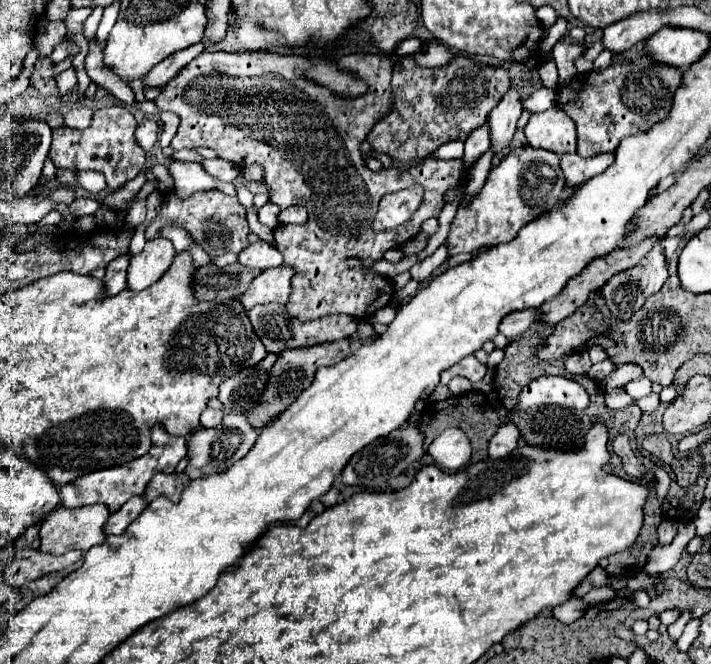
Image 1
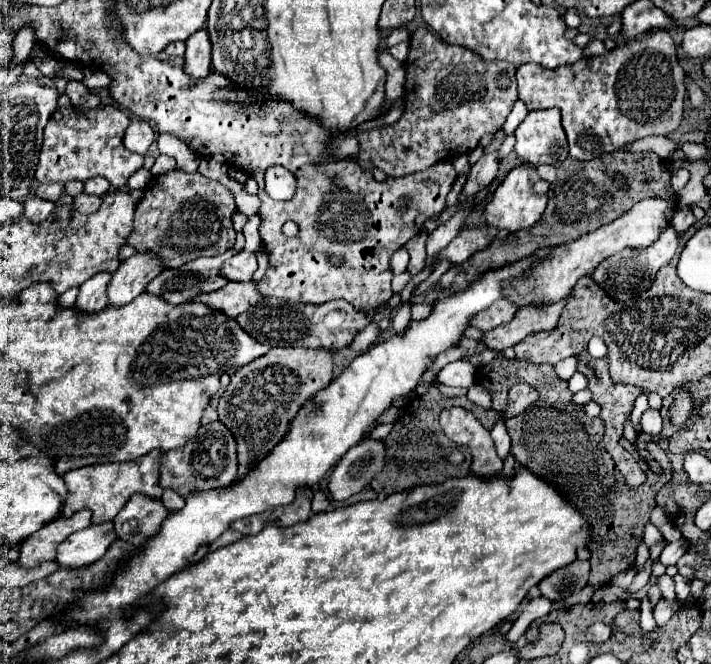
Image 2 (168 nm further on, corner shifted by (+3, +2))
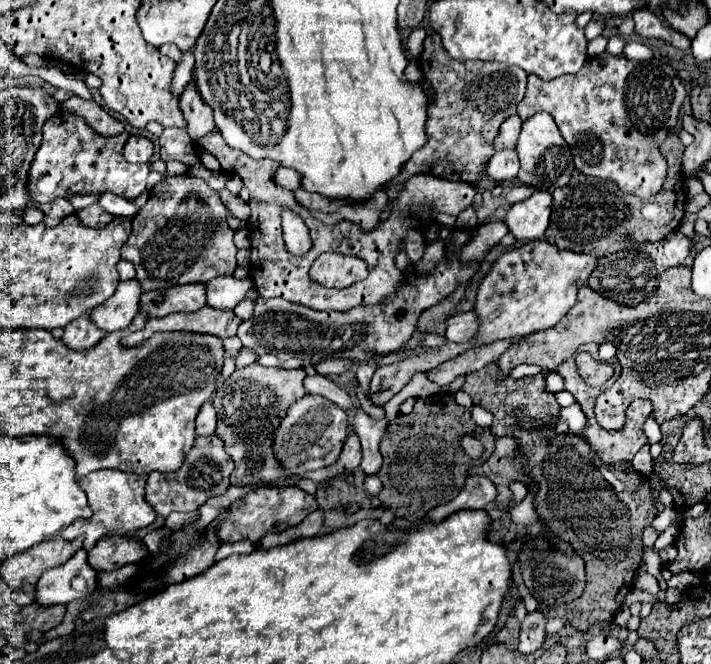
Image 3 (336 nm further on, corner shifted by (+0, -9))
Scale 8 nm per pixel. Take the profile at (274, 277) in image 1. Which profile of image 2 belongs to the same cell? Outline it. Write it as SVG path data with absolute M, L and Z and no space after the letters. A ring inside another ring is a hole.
M254 281L246 283L228 283L226 287L212 291L212 293L200 293L196 301L202 301L214 309L224 311L230 317L238 317L248 307L252 307L256 301L260 301L260 291L256 289Z

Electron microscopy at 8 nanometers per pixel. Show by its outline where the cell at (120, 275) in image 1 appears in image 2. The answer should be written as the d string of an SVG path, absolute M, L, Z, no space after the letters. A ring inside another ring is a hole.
M96 273L96 277L88 279L84 285L80 285L80 293L76 299L78 309L94 313L108 305L108 281L112 279L112 273Z

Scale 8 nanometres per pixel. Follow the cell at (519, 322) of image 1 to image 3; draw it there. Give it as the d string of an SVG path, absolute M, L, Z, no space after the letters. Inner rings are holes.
M457 312L455 316L447 318L447 340L451 342L465 342L475 338L479 328L475 312Z

